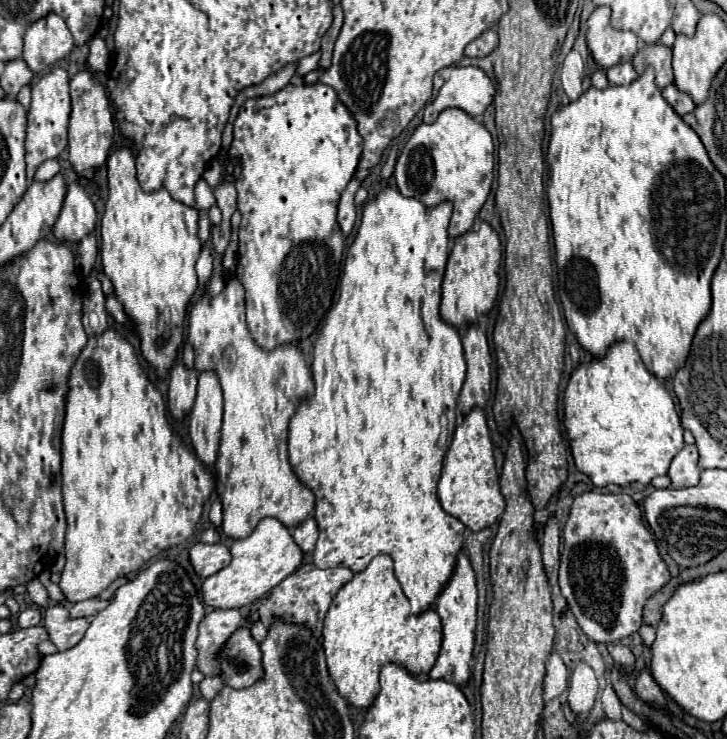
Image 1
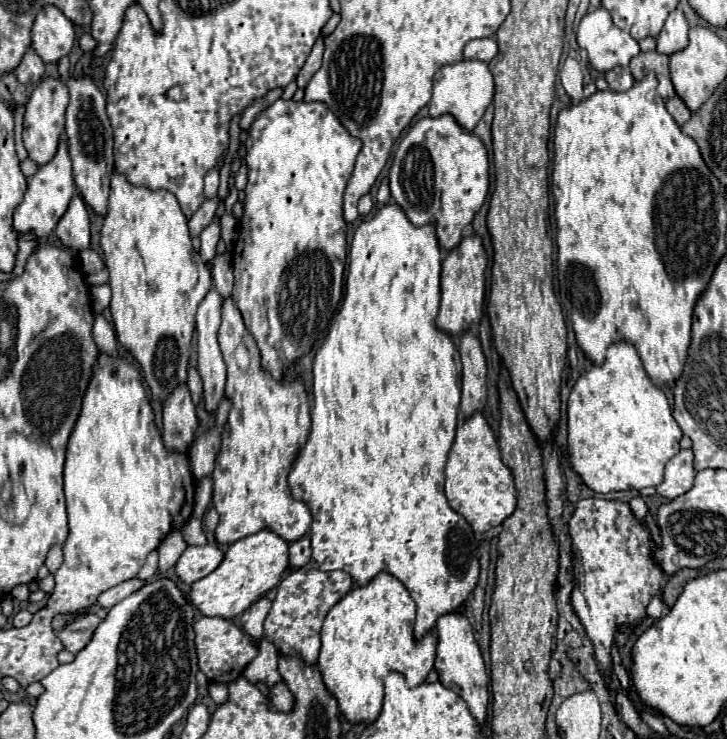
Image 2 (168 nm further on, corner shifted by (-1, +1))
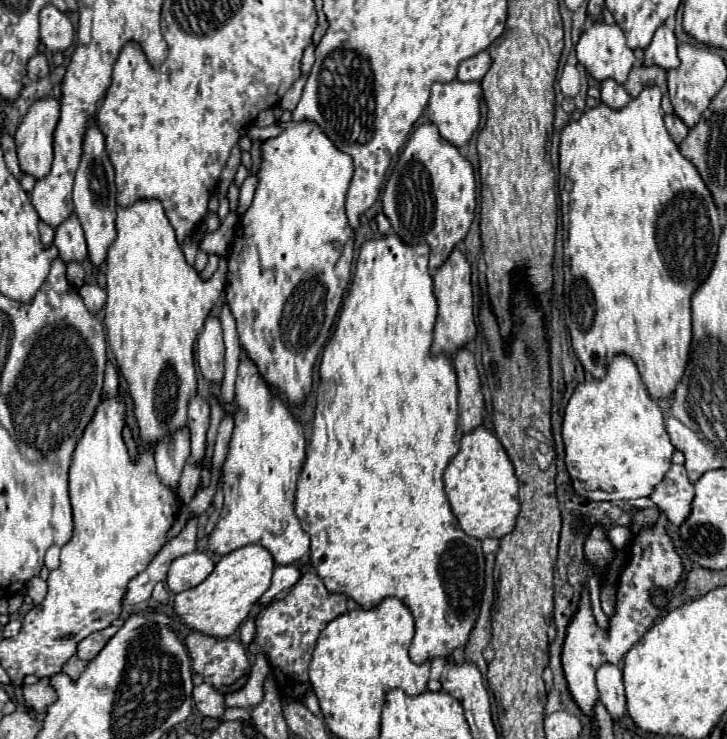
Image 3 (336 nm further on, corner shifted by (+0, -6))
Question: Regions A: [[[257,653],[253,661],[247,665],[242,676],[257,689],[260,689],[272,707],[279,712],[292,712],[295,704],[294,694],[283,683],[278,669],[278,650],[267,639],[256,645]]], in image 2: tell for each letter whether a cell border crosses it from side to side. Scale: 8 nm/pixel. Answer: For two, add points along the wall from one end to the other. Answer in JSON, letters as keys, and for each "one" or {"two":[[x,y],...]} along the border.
{"A":{"two":[[282,682],[280,681],[271,687],[261,682],[255,684]]}}

